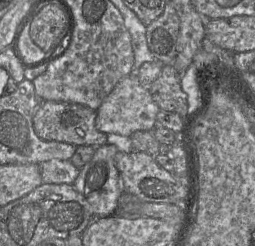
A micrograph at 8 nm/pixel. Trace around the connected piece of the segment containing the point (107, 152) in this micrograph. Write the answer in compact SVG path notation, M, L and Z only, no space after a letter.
M114 144L97 147L92 159L79 169L74 187L90 206L94 218L109 217L117 210L123 187L115 157L119 152Z

